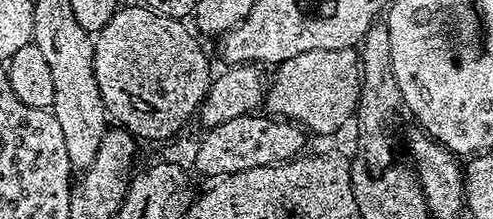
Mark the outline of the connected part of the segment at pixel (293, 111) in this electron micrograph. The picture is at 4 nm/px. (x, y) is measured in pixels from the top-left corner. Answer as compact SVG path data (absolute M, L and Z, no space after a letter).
M356 48L303 51L303 55L281 62L274 73L277 74L272 74L263 100L272 116L296 121L310 134L333 133L354 120L361 99L361 67Z

